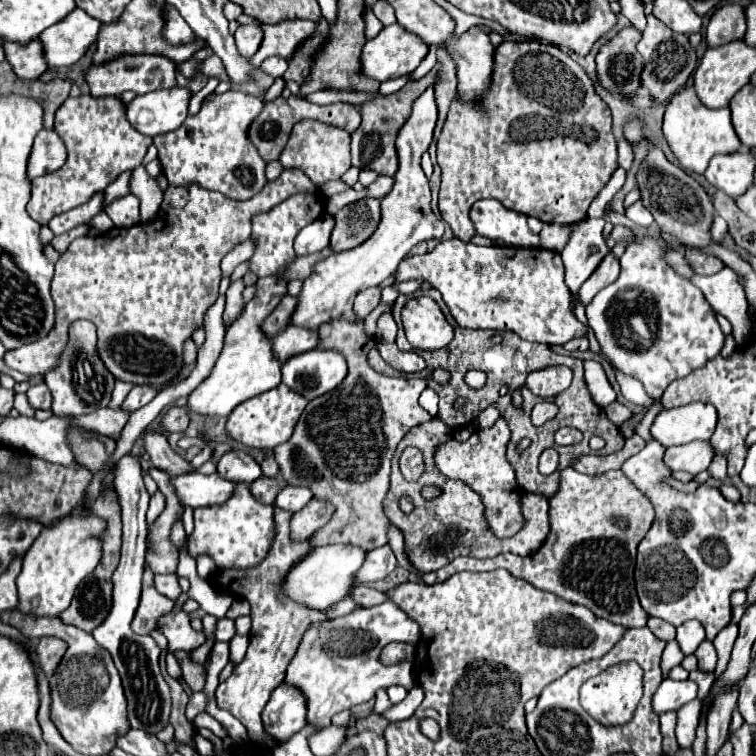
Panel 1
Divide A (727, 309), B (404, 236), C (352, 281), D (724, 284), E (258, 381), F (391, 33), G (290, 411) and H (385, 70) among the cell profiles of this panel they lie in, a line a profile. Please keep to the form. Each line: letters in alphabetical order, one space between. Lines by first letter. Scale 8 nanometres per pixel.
A D
B C
E
F H
G

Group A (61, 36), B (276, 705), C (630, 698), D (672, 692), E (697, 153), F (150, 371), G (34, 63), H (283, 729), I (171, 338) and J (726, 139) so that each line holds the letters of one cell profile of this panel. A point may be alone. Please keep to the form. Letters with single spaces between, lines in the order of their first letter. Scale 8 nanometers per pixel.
A
B H
C
D
E J
F I
G

